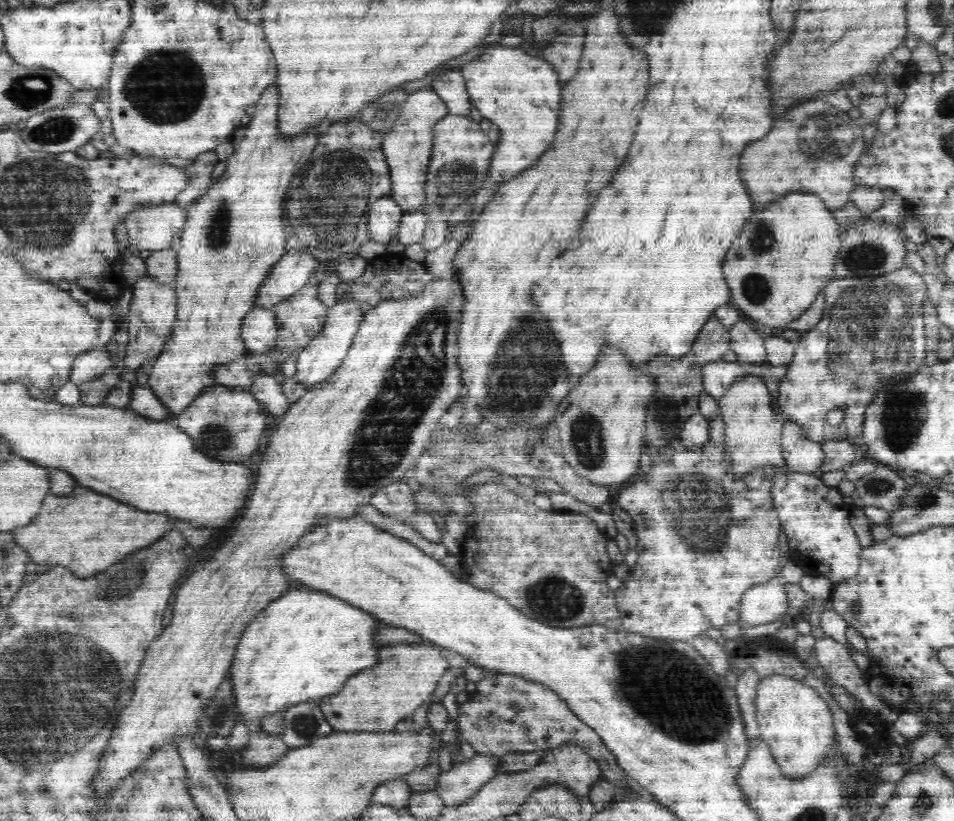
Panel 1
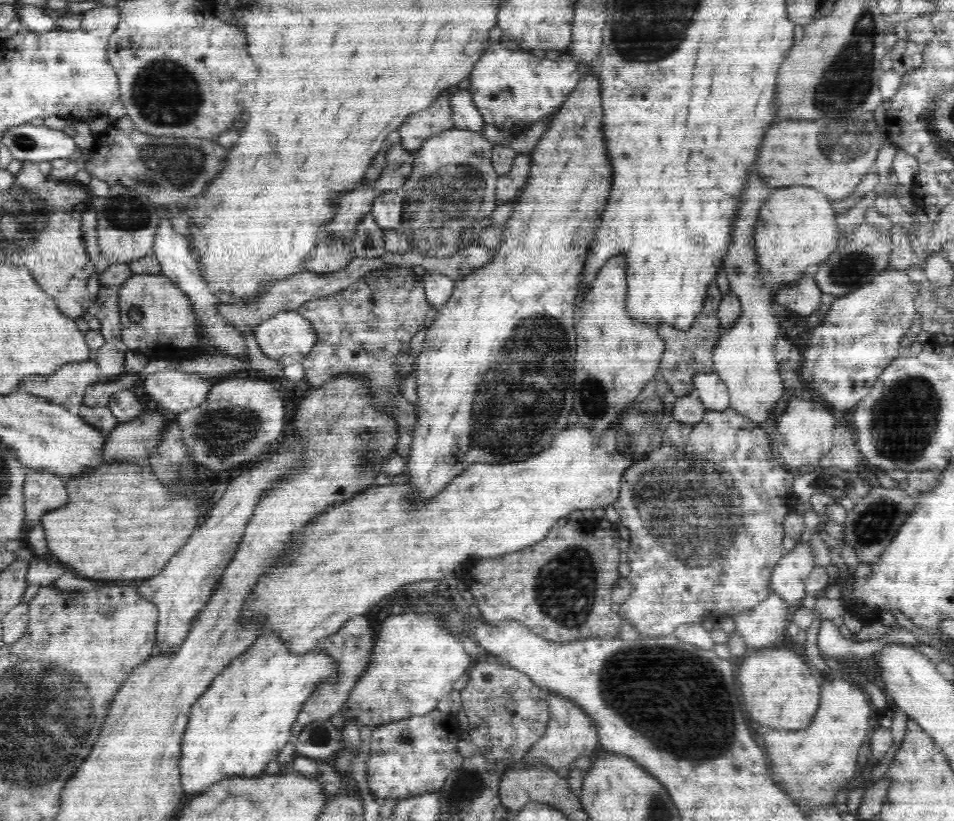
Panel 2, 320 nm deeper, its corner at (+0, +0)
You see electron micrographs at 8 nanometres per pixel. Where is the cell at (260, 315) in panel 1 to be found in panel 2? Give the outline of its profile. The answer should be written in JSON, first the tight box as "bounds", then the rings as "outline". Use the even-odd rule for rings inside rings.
{"bounds":[255,311,315,367],"outline":[[[279,311],[255,328],[262,352],[287,367],[302,363],[315,344],[315,329],[298,311]]]}

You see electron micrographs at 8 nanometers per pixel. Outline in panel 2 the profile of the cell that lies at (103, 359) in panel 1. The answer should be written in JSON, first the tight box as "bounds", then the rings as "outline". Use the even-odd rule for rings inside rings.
{"bounds":[18,360,105,407],"outline":[[[94,360],[72,362],[61,366],[48,378],[30,378],[28,386],[19,386],[18,390],[60,403],[64,407],[83,404],[83,394],[88,385],[105,381],[103,372]]]}

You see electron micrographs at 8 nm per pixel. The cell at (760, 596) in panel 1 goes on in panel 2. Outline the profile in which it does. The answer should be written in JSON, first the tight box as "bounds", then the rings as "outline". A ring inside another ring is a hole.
{"bounds":[770,541,815,607],"outline":[[[797,541],[794,550],[784,553],[773,569],[770,590],[792,607],[806,597],[804,581],[815,568],[814,552],[809,544]]]}

